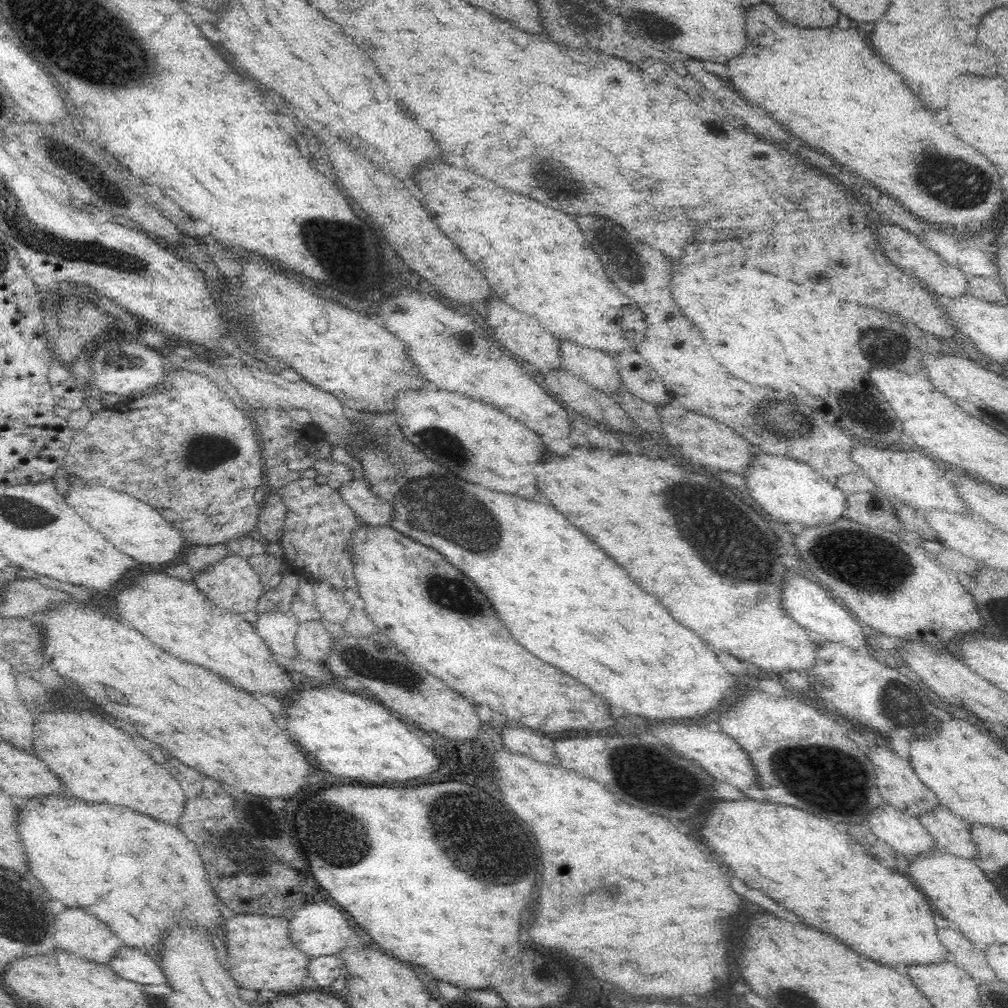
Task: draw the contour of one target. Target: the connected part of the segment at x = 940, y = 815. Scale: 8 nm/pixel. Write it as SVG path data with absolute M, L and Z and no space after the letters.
M942 805L922 813L917 819L943 853L966 859L973 859L978 854L969 823Z

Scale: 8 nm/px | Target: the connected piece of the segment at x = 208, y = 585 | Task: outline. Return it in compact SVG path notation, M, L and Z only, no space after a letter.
M228 555L221 558L217 563L211 564L202 572L195 572L192 582L216 605L233 613L243 614L255 612L260 596L267 591L260 582L260 575L249 565L247 557L240 555Z

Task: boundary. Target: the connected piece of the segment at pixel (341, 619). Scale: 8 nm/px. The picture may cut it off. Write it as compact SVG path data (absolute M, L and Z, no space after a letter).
M314 582L313 592L316 596L314 608L323 615L323 618L334 624L346 624L352 606L343 597L342 589L334 588L330 584Z

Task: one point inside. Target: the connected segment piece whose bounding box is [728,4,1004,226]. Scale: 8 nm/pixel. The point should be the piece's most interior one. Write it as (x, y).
(826, 86)

